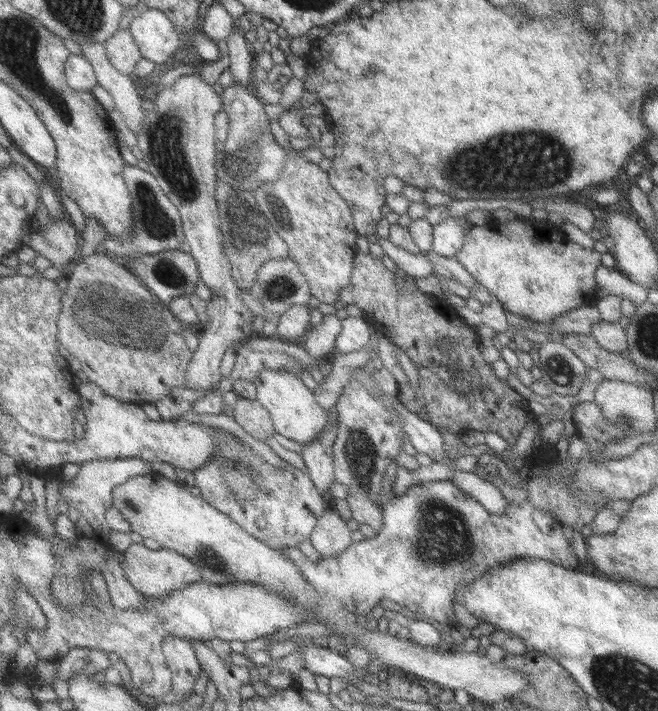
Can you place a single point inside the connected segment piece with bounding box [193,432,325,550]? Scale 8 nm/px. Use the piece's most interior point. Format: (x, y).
(274, 504)

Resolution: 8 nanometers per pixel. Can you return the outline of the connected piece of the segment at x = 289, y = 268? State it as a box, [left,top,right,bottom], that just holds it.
[246,258,311,316]

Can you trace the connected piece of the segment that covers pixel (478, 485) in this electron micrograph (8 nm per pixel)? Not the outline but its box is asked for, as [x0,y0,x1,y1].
[450,470,507,514]

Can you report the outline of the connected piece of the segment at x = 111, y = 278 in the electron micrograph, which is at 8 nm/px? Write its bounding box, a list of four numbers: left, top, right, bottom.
[58,251,194,406]

